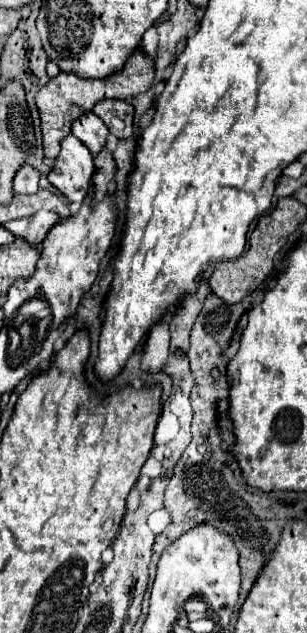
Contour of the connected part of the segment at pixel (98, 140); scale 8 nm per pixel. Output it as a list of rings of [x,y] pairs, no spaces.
[[[85,112],[73,122],[73,136],[77,136],[91,150],[93,156],[101,152],[101,146],[105,146],[107,134],[109,134],[107,126],[93,112]]]

